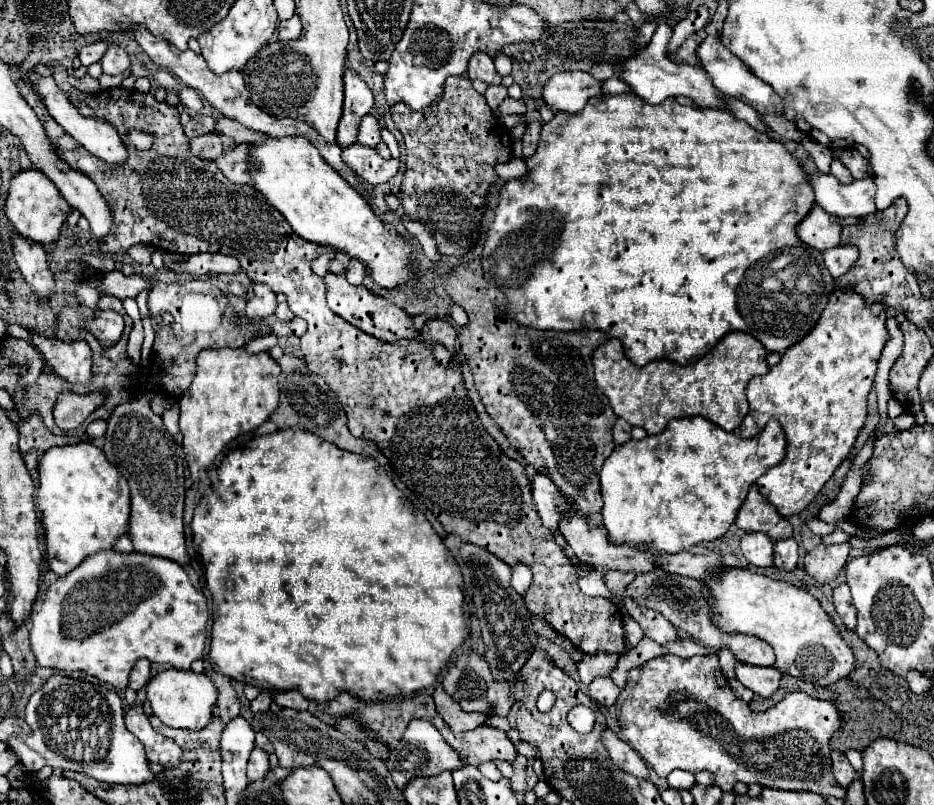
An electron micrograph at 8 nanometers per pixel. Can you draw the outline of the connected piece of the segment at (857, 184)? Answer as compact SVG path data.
M818 168L808 172L806 178L814 192L816 204L834 216L862 218L870 212L876 212L872 178L854 180L842 186L832 174L824 174Z

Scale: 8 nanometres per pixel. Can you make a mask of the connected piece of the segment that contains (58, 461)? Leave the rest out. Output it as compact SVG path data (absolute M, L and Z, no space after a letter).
M78 442L70 446L54 446L46 450L40 458L40 492L38 504L46 534L46 550L48 550L48 566L58 576L68 574L78 564L82 564L88 556L100 550L112 550L118 536L124 536L130 522L130 488L126 478L118 472L114 464L108 462L106 454L94 446L92 442Z

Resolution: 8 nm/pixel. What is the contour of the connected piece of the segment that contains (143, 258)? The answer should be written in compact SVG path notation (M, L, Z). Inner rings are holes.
M138 244L134 248L130 248L128 252L136 262L140 264L148 264L150 262L150 256L152 256L152 246L146 246L146 244Z

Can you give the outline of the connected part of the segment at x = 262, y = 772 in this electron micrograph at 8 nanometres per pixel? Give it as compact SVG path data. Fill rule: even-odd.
M254 748L248 760L248 780L256 782L262 780L268 772L270 772L270 760L268 760L268 752L262 748Z

